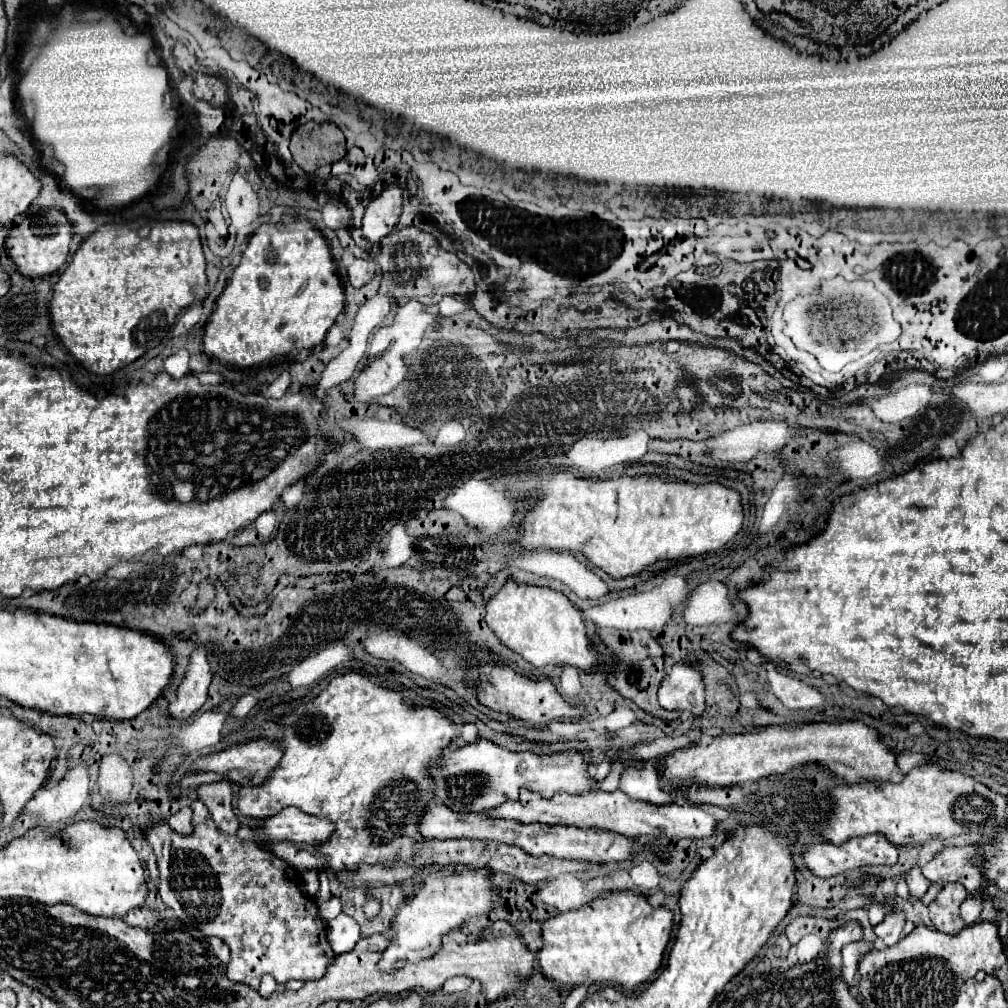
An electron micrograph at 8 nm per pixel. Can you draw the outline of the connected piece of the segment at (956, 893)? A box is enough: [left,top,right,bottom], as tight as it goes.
[930,884,966,934]

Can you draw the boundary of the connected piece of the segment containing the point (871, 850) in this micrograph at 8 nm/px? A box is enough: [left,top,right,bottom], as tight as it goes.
[802,834,898,878]

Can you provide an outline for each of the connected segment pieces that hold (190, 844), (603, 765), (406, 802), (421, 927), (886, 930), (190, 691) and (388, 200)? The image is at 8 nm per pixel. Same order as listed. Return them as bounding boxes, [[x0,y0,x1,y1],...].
[[146,800,336,990],[589,756,611,780],[238,674,458,872],[380,870,500,970],[874,910,906,946],[168,646,212,720],[360,184,402,244]]

